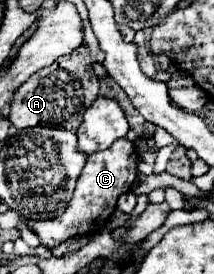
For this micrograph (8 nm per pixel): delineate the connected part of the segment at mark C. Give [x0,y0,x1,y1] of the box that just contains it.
[26,139,138,249]

